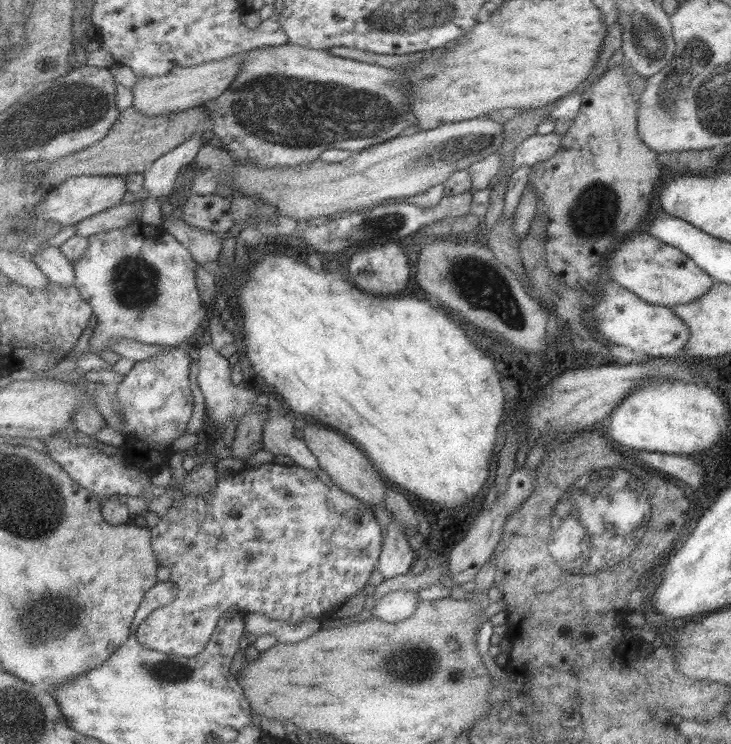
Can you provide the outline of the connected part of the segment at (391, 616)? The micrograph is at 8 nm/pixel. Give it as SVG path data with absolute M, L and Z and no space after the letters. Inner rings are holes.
M396 590L383 594L375 599L375 605L371 608L373 618L387 623L396 623L409 618L415 612L419 598L413 591Z

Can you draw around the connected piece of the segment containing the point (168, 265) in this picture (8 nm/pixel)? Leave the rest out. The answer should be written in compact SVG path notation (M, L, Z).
M137 216L117 230L97 232L87 236L87 239L84 254L78 260L71 261L75 273L73 285L96 316L96 324L84 353L98 354L101 349L109 350L108 342L111 339L127 338L143 344L174 348L192 336L210 308L203 305L195 284L195 267L198 263L173 235L158 226L141 223L140 216Z

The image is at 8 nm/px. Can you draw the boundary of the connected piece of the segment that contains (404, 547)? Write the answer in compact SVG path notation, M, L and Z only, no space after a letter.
M393 519L387 524L376 566L383 579L409 572L417 558L407 543L404 530L404 526Z

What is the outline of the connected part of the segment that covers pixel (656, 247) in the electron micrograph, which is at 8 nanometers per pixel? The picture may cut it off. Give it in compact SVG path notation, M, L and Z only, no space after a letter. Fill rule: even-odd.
M642 230L625 235L625 240L615 246L615 250L609 251L602 267L606 278L635 293L635 296L649 304L667 308L697 300L715 281L679 249Z

